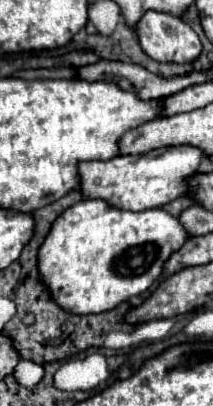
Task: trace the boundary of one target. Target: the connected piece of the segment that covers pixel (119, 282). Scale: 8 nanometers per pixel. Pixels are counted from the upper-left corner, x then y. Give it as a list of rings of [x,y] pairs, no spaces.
[[[86,199],[68,207],[52,225],[46,241],[38,253],[38,269],[52,293],[52,299],[60,303],[70,313],[88,315],[102,313],[118,307],[130,297],[144,293],[154,281],[160,279],[164,263],[190,239],[188,231],[178,217],[170,215],[164,209],[146,209],[146,211],[122,211],[112,207],[102,199]]]

